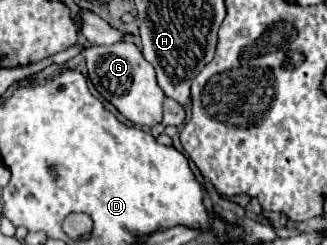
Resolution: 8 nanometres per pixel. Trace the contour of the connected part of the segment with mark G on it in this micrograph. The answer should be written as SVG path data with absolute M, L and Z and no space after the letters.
M118 42L112 46L88 46L84 50L88 78L94 88L108 100L112 106L130 122L138 126L154 126L162 122L162 102L164 92L156 84L156 72L150 62L142 56L142 52L132 42Z

